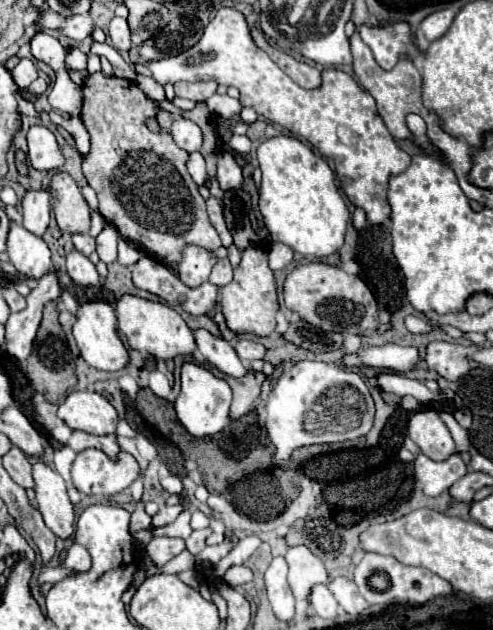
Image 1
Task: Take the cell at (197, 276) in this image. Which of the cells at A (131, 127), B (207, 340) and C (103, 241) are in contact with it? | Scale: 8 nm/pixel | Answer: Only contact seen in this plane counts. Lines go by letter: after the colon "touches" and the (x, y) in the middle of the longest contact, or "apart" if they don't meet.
A: touches (195, 245)
B: apart
C: apart

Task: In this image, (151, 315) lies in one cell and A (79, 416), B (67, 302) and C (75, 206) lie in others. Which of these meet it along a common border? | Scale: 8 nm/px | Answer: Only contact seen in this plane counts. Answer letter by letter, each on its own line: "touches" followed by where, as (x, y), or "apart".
A: apart
B: apart
C: apart

